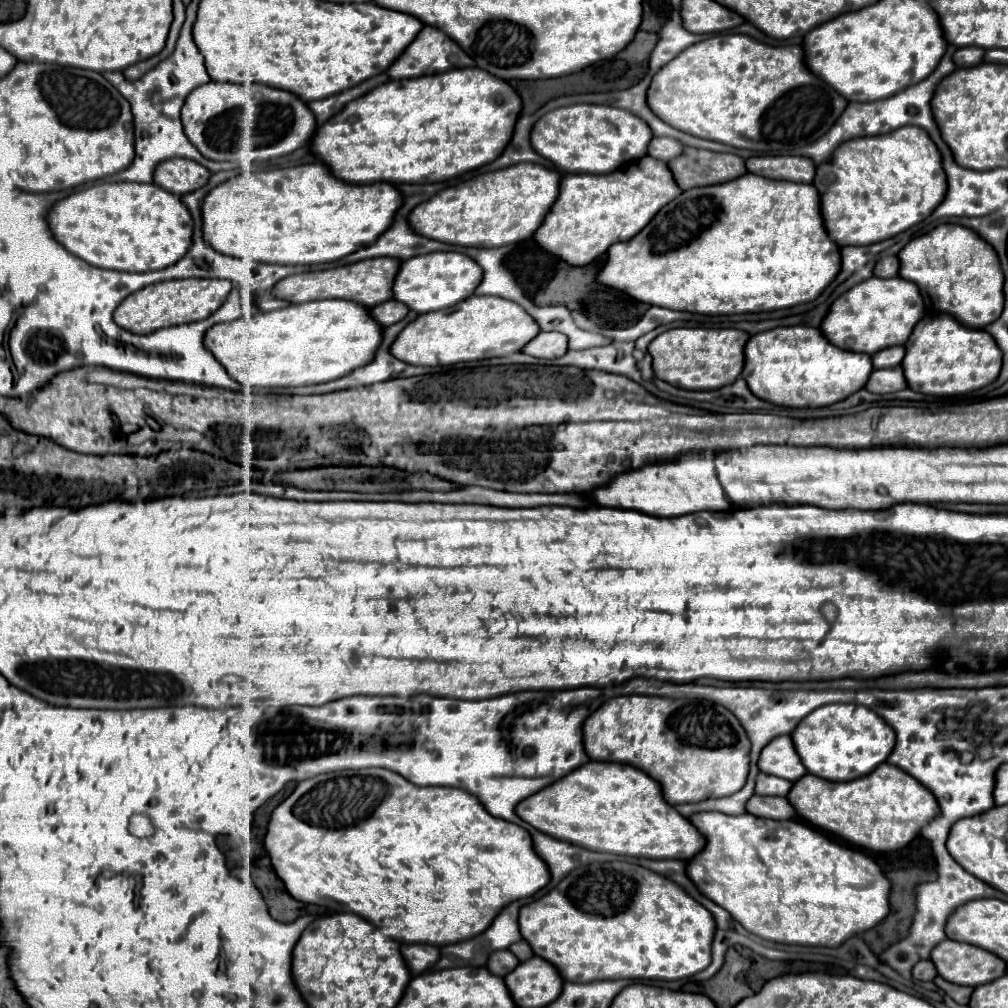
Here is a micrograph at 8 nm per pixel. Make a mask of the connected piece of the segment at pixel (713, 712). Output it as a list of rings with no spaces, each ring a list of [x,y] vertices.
[[[615,696],[583,724],[583,744],[591,760],[631,764],[655,778],[669,804],[731,796],[745,786],[751,742],[733,712],[707,700]]]

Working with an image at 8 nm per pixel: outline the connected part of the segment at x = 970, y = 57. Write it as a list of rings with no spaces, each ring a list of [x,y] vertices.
[[[959,48],[953,56],[953,62],[957,64],[957,68],[967,68],[981,64],[983,56],[985,56],[983,48]]]

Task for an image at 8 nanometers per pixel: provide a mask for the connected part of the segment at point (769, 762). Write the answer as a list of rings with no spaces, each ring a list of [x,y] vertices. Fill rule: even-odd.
[[[779,736],[777,740],[771,740],[761,752],[759,768],[765,774],[781,776],[791,782],[797,782],[801,776],[807,774],[807,768],[803,766],[801,758],[797,756],[791,736]]]

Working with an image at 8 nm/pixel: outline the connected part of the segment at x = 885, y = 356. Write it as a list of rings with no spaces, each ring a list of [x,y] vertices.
[[[893,346],[893,348],[885,348],[877,354],[873,354],[873,364],[901,364],[901,360],[905,358],[905,348],[903,346]]]

